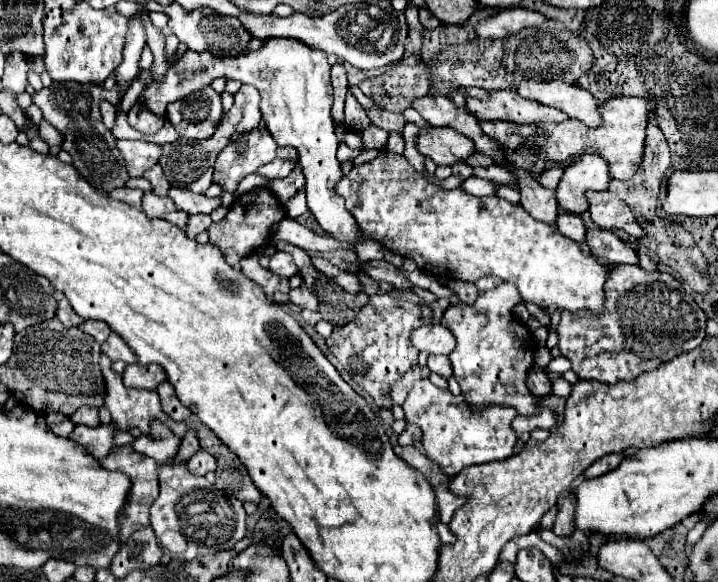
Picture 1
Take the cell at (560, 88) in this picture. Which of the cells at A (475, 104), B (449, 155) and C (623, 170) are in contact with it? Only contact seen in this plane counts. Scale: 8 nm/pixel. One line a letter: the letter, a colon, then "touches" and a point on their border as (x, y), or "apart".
A: touches (542, 103)
B: apart
C: touches (588, 125)

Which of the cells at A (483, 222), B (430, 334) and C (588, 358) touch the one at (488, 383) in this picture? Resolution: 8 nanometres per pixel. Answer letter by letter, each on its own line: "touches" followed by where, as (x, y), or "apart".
A: touches (515, 287)
B: touches (452, 334)
C: apart

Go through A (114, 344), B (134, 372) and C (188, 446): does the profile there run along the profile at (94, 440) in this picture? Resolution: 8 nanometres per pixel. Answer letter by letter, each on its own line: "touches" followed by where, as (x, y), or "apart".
A: apart
B: apart
C: apart

